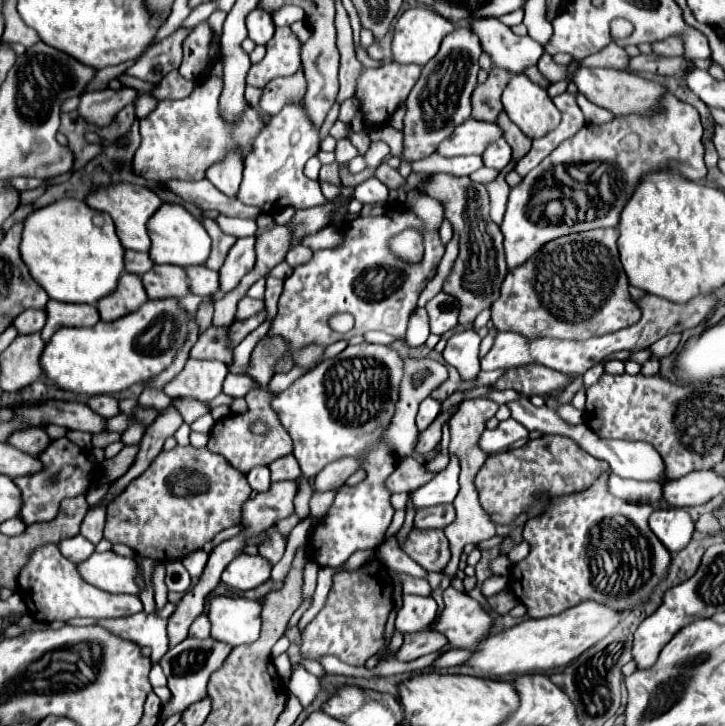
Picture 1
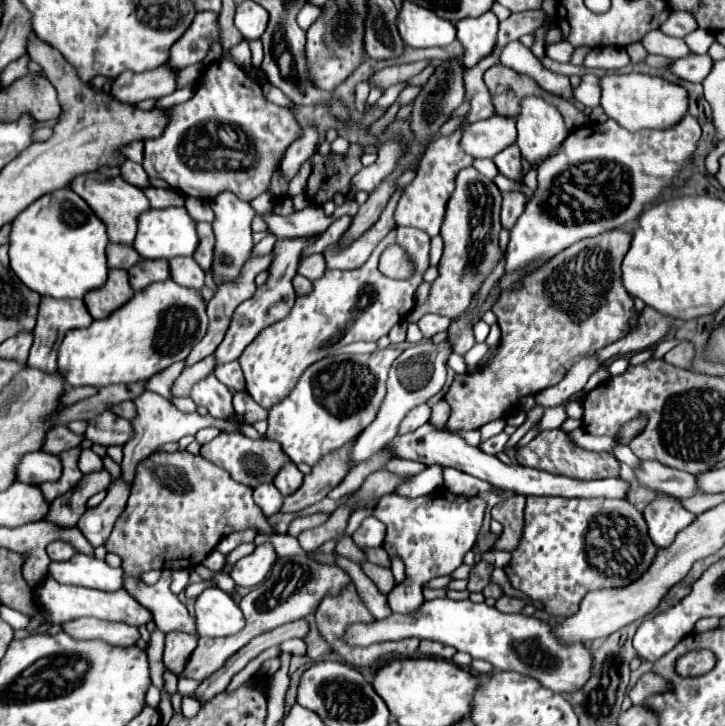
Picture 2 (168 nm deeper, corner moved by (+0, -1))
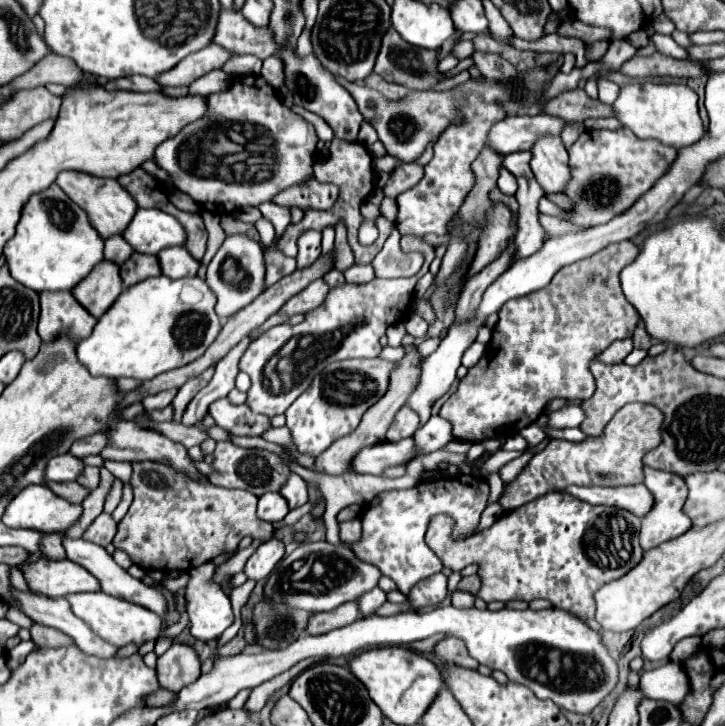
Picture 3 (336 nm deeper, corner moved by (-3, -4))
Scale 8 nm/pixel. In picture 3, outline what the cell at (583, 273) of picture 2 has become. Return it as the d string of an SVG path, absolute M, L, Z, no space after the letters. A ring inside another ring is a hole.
M632 240L610 244L586 260L564 266L546 288L504 304L498 312L498 324L494 326L492 340L488 342L484 356L468 370L460 380L458 390L440 408L440 416L452 422L452 434L456 440L482 442L486 438L506 438L532 424L542 414L550 398L588 400L594 394L596 382L592 380L590 362L612 342L632 338L640 320L636 308L622 294L618 280L620 270L632 264L636 256L638 246Z

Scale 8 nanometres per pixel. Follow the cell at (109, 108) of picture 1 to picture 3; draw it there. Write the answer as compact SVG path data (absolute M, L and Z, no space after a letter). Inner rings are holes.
M208 44L208 48L202 48L200 52L194 52L186 56L176 68L160 74L154 78L162 88L168 86L190 86L196 78L208 74L210 70L222 68L222 64L230 58L230 52L226 52L218 44Z

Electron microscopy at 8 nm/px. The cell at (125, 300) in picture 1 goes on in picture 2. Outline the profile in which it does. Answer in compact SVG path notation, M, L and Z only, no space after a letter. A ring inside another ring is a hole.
M109 269L105 285L85 293L83 301L85 301L85 305L87 305L93 319L103 319L109 313L117 311L121 305L125 305L133 297L133 293L135 291L129 285L127 271Z

